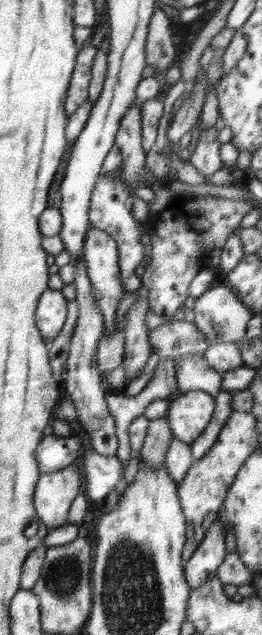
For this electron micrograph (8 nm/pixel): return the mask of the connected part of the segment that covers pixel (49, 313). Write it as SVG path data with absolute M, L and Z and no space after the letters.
M48 288L41 294L35 313L35 322L43 340L48 344L59 334L66 321L67 299L60 290Z

